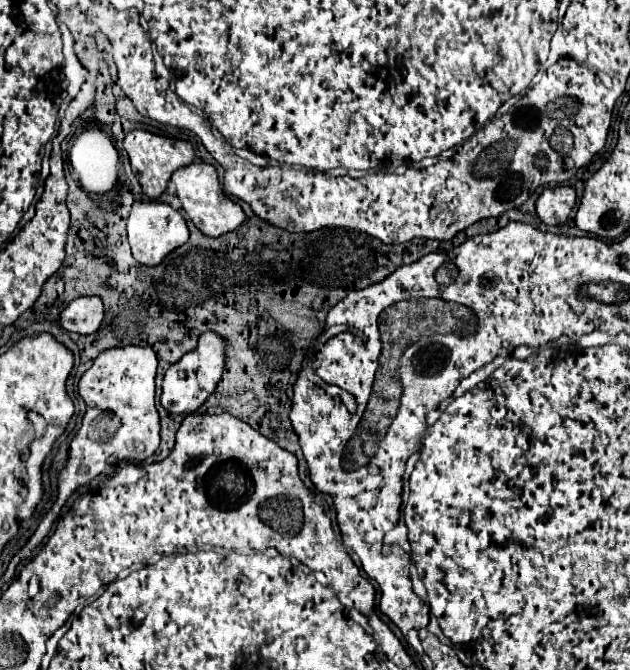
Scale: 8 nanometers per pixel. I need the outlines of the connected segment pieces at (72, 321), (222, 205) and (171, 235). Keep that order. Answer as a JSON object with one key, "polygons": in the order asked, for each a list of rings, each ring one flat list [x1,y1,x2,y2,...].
{"polygons":[[[80,296,72,300,60,314,60,324,68,332,92,334,100,328,104,318,104,306,98,296]],[[192,162,180,170,176,170,172,174,172,182,176,184,178,188,178,198,180,198,180,204,184,208,184,212,188,214,188,218,194,222,196,228,202,230,202,234,206,236,222,236,226,232,232,232,236,230,242,222,244,222,244,212,240,208,238,202,234,202,232,198,228,198,222,188,220,188,220,182,218,182,218,174,216,174,216,168,212,164,206,164,206,162]],[[136,200,132,204,132,212,128,216,128,240,132,246,132,256,140,264,158,266,166,258,168,252,172,252,174,248,182,246,188,240,188,224,186,224,184,216,166,202]]]}

